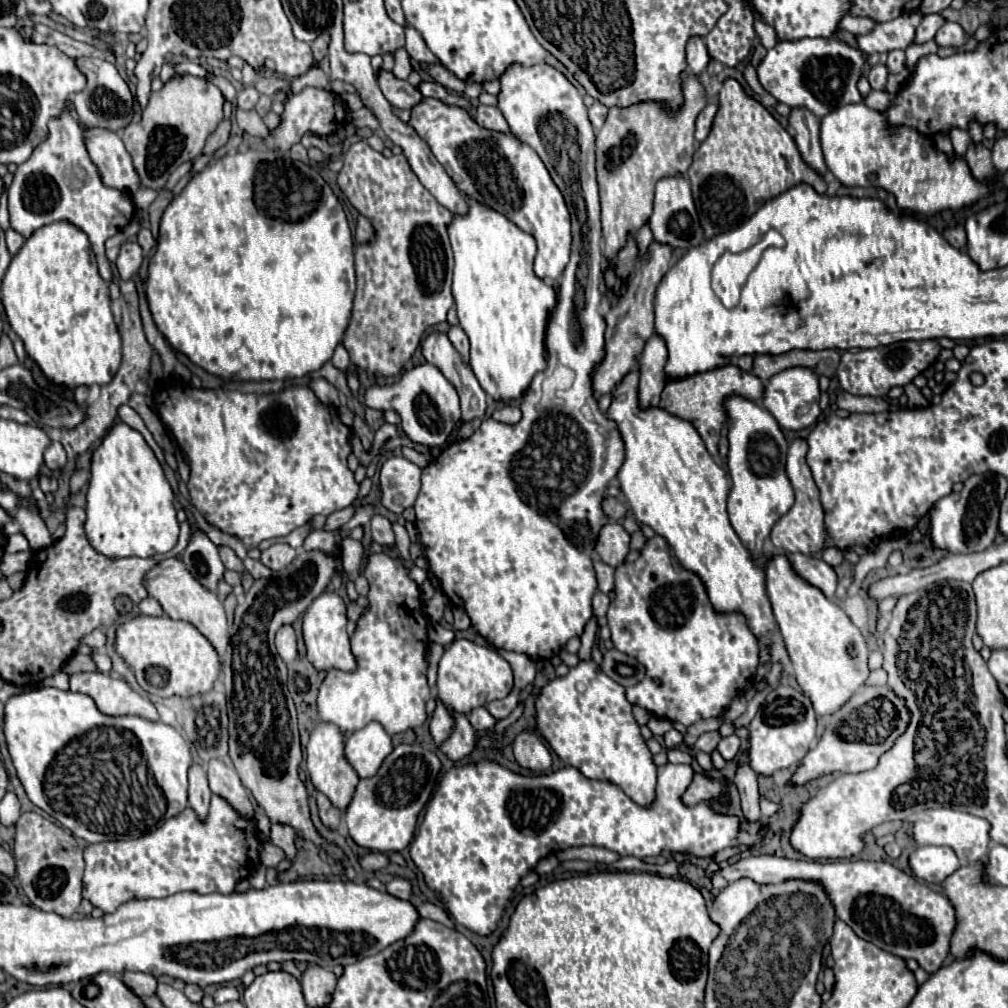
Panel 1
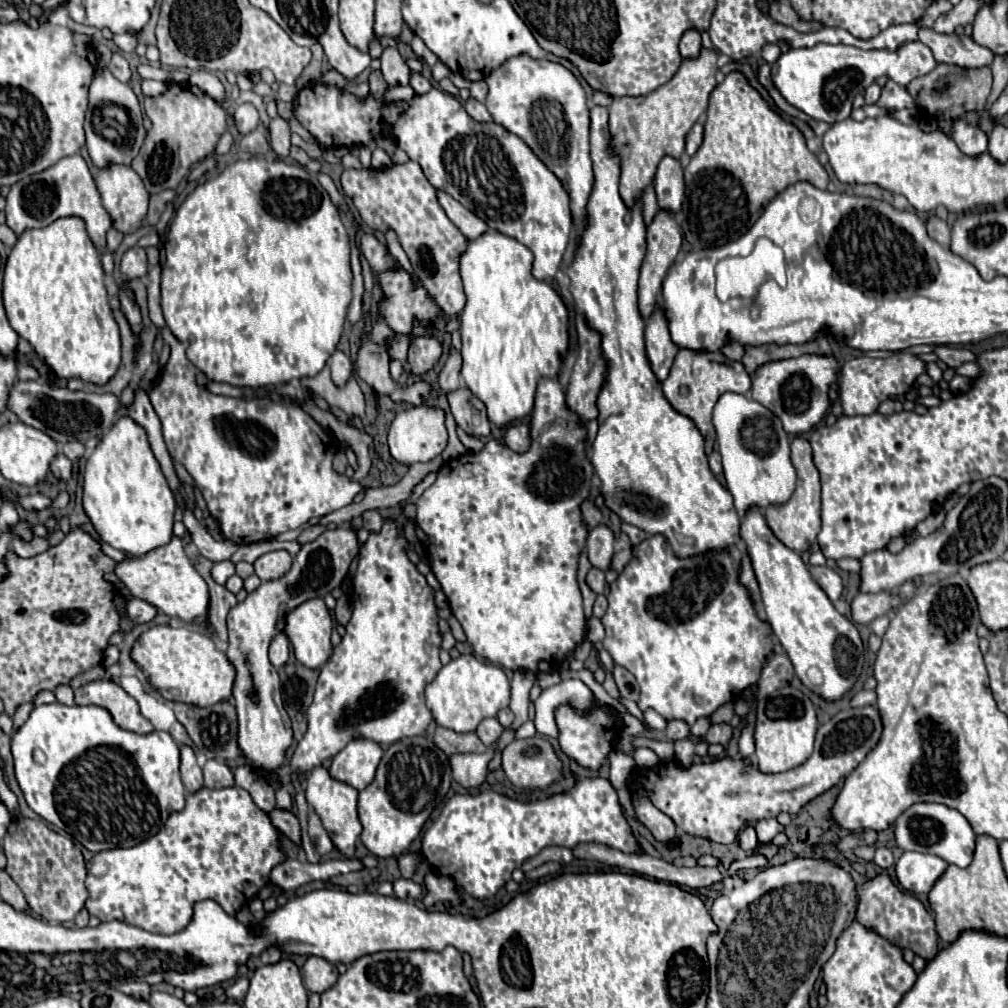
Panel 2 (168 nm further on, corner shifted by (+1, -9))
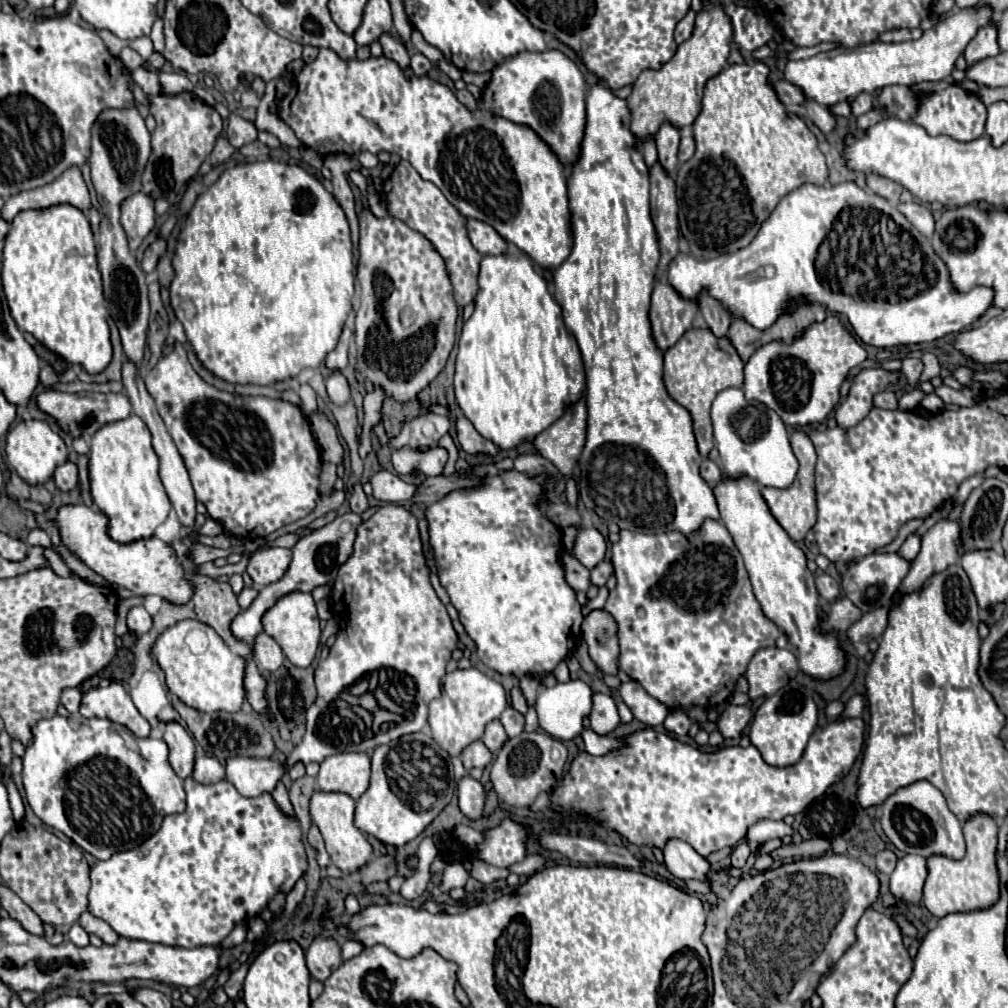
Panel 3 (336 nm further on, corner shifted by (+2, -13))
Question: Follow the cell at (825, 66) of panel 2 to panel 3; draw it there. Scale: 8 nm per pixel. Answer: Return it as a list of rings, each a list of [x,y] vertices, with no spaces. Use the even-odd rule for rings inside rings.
[[[964,8],[956,10],[954,16],[938,22],[932,30],[926,30],[920,40],[914,42],[872,42],[856,48],[836,48],[830,52],[816,54],[806,60],[790,60],[784,68],[784,80],[798,86],[808,100],[814,100],[826,108],[850,100],[860,92],[874,94],[890,84],[920,84],[940,82],[950,78],[954,62],[964,52],[966,44],[976,36],[982,24],[994,18],[990,8]]]

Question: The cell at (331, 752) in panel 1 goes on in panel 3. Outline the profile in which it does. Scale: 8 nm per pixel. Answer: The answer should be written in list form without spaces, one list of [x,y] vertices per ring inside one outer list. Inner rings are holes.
[[[320,790],[314,792],[310,798],[310,816],[322,832],[322,838],[326,842],[326,850],[332,858],[332,864],[336,864],[346,874],[356,872],[358,868],[362,868],[366,864],[366,860],[372,854],[372,846],[368,844],[366,836],[354,826],[354,800],[348,794],[320,792]]]

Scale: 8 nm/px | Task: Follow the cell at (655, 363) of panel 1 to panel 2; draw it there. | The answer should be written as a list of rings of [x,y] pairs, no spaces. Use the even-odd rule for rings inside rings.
[[[655,308],[653,314],[647,318],[645,328],[645,344],[647,344],[647,356],[651,362],[651,368],[655,376],[663,382],[669,374],[669,368],[677,356],[677,344],[671,340],[667,318],[663,316],[661,308]]]

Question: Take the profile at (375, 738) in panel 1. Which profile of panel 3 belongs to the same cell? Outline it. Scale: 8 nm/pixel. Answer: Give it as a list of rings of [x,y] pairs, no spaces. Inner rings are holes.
[[[340,752],[320,764],[318,786],[324,792],[344,792],[354,800],[362,796],[370,780],[370,756],[364,752]]]

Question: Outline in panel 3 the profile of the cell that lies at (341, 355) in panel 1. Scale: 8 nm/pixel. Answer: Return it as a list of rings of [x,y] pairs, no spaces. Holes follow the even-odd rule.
[[[336,370],[336,372],[332,372],[332,374],[328,376],[328,380],[326,380],[326,390],[328,390],[330,400],[332,400],[334,404],[338,404],[338,406],[342,406],[342,404],[346,404],[346,402],[350,400],[350,386],[348,386],[346,376],[344,376],[340,370]]]

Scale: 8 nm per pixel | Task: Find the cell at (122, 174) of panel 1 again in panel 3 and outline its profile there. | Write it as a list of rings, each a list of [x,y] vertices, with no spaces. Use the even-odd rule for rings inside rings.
[[[136,192],[120,204],[120,212],[120,222],[128,236],[128,244],[136,250],[154,228],[154,200],[144,192]]]

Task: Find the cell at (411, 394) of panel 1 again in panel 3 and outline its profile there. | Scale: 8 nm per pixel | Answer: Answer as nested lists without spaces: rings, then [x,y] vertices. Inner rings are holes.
[[[410,446],[392,450],[392,466],[400,476],[412,474],[412,472],[422,472],[424,476],[438,476],[446,460],[448,460],[448,450],[442,446],[428,448],[426,452]]]

